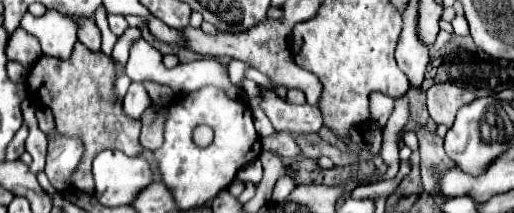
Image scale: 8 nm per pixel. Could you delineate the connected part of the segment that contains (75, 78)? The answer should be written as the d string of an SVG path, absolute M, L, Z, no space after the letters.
M81 42L75 44L67 60L43 56L29 72L29 92L35 94L37 104L53 110L55 132L61 136L81 138L85 152L79 166L71 174L71 186L79 192L93 194L95 182L91 174L93 158L103 150L121 150L127 156L139 156L143 146L139 144L141 122L129 118L123 112L123 104L113 94L115 88L115 62L101 54L91 52Z

